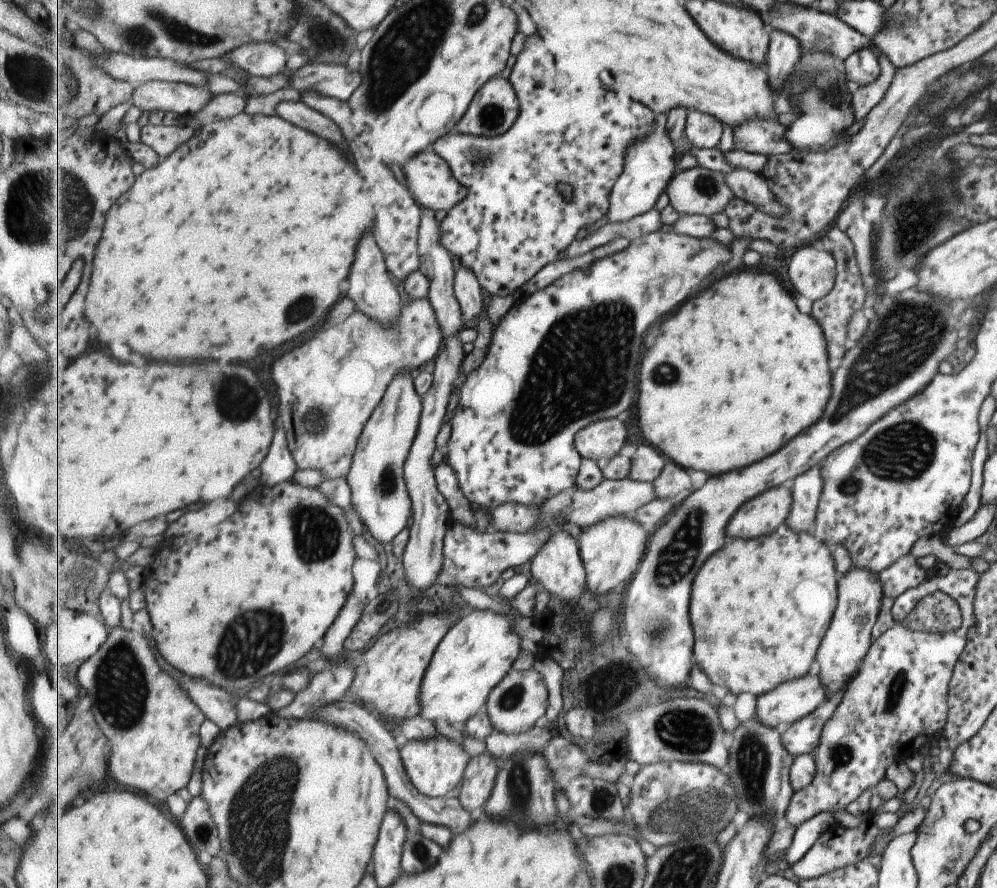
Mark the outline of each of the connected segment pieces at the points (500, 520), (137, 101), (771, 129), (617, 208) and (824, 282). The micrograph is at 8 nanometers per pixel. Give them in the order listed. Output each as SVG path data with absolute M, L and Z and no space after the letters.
M505 502L489 512L491 527L488 530L528 533L537 524L537 509L517 502Z
M149 81L133 91L132 102L145 112L162 110L185 116L199 112L212 96L208 87L194 87L169 81Z
M761 120L749 121L733 130L735 137L735 150L743 150L749 153L781 154L791 153L791 144L781 140L785 136L787 128L779 122L761 122Z
M656 115L656 127L654 132L645 140L638 141L628 149L626 154L625 171L620 176L611 194L610 211L608 221L611 223L626 223L657 206L661 194L666 192L673 178L678 173L675 169L675 144L668 137L666 129L668 115Z
M805 244L790 257L788 264L789 278L799 295L811 301L823 298L833 290L833 278L837 278L837 265L833 257L818 246Z

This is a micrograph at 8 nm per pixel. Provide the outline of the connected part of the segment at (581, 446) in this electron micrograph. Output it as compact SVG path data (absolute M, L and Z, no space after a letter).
M621 418L603 419L578 432L578 451L584 459L615 458L627 440L627 426Z

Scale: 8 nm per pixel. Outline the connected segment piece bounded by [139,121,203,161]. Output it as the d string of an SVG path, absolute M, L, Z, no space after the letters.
M196 121L183 126L153 126L147 124L139 129L140 142L148 144L160 156L160 160L169 158L179 146L187 142L203 125Z

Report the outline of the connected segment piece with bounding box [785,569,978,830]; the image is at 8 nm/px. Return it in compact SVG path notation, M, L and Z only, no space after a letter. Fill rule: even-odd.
M949 569L940 577L929 573L925 582L907 589L895 597L890 608L893 624L881 633L870 646L857 668L857 674L846 686L837 710L830 716L822 728L821 738L815 747L815 780L803 790L795 792L788 806L785 821L797 830L805 821L811 820L817 813L843 811L847 803L855 800L865 788L873 788L881 779L887 766L893 762L901 762L906 756L918 752L929 744L932 735L944 728L948 713L946 696L953 667L959 655L962 654L967 631L974 624L972 604L978 574L973 569ZM932 592L942 592L953 598L960 609L960 625L950 633L925 633L906 627L906 614L919 602L921 597Z

